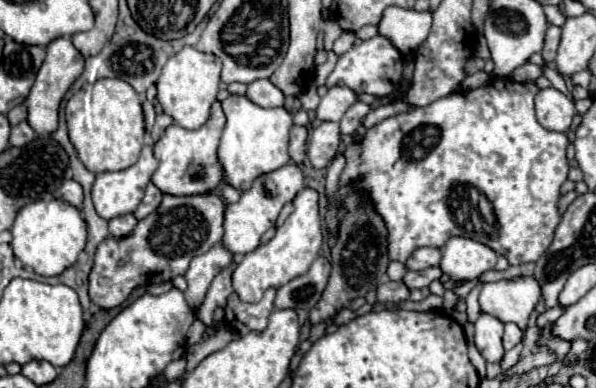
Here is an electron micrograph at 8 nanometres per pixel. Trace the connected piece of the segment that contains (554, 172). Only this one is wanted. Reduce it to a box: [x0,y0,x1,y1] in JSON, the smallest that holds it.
[336,78,568,264]

